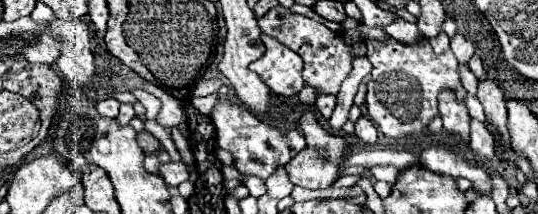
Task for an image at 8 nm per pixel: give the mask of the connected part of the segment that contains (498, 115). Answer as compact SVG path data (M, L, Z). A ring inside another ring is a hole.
M486 75L482 81L478 81L478 93L476 97L480 99L480 103L484 105L486 111L486 119L492 123L494 129L498 129L500 139L508 141L508 115L506 115L506 101L504 101L504 93L500 91L500 87Z

